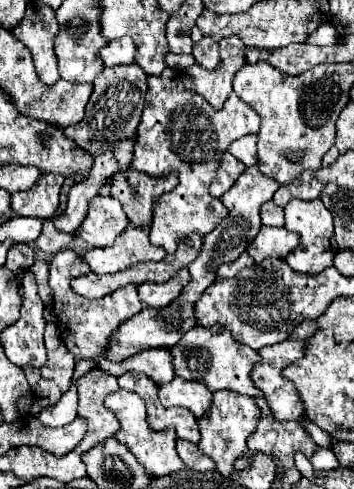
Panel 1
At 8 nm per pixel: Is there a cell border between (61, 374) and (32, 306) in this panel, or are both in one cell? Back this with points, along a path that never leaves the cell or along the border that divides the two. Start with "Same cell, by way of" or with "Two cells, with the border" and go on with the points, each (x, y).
Two cells, with the border (40, 369), (43, 368), (43, 366), (45, 366), (48, 360), (46, 346), (44, 343), (44, 331), (46, 322)

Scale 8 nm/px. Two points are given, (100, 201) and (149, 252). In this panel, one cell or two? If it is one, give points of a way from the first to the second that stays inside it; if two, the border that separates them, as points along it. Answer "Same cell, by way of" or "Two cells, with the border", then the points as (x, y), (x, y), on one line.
Two cells, with the border (92, 248), (103, 249), (112, 246), (115, 243), (115, 240), (119, 237), (119, 234), (122, 234), (130, 223)

